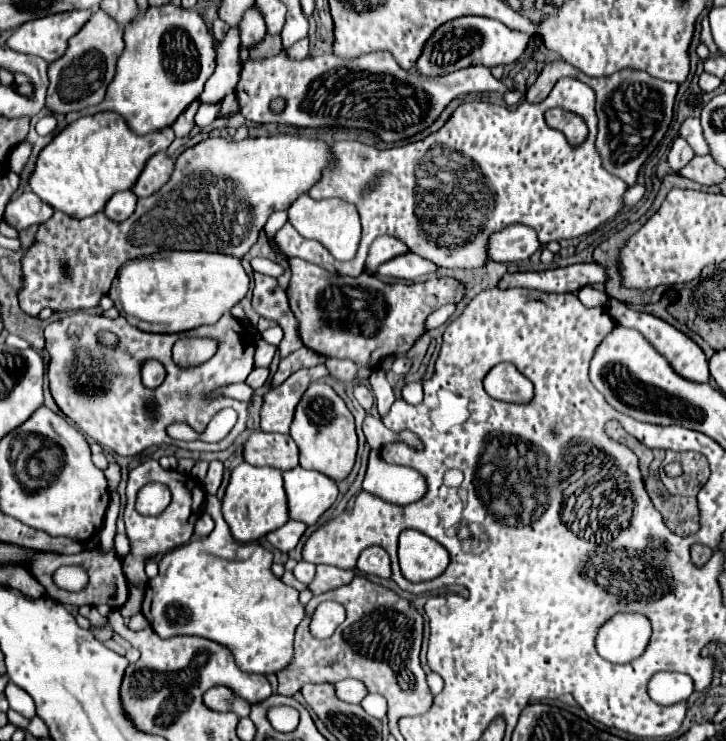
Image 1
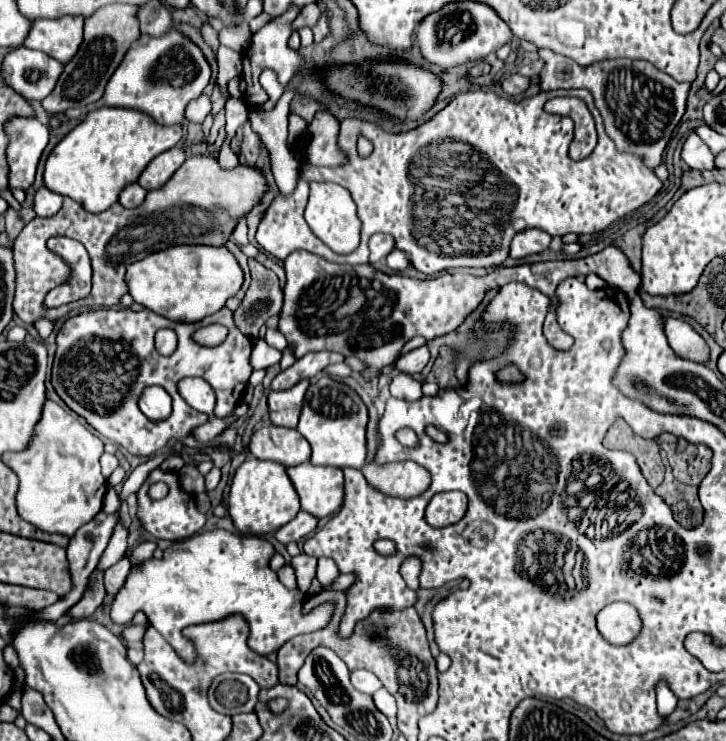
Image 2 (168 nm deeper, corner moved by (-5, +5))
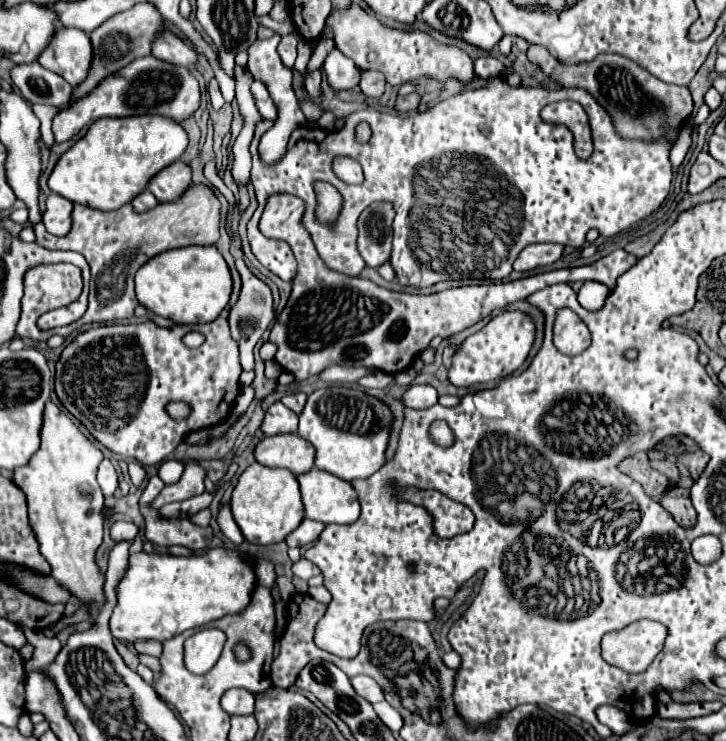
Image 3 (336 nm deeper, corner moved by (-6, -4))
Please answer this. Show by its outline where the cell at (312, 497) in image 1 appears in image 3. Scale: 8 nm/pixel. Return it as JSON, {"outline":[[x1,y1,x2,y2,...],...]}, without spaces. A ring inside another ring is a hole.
{"outline":[[312,468,298,476,306,518,324,524,352,524,360,514,356,490,350,482]]}

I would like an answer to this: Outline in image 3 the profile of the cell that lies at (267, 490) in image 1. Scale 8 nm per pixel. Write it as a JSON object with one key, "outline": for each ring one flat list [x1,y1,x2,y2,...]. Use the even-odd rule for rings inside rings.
{"outline":[[258,462,248,466,232,492,232,514,236,524,240,526,244,538,252,544,276,544,282,542,292,530,298,528,298,524,304,518,304,508,300,500,298,480,292,472,282,468,268,468]]}

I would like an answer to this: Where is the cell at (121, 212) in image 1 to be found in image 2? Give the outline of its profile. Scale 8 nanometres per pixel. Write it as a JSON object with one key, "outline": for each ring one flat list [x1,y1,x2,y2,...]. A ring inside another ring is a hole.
{"outline":[[133,183,133,185,127,185,123,191,121,191,121,197,119,197,119,203,123,207,139,207,145,199,147,191,139,185,139,183]]}

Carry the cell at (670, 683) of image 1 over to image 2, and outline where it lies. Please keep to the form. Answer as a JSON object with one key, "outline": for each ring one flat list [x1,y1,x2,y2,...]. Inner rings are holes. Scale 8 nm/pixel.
{"outline":[[659,683,657,687,657,711,661,717,667,717,675,711,677,707,677,697,673,695,673,691,667,687,667,683]]}

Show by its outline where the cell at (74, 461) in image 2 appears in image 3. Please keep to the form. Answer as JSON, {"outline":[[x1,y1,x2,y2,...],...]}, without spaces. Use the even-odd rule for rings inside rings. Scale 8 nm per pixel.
{"outline":[[52,402,46,404,42,424,42,446,22,468,14,470,14,484,28,498,28,520,40,544,40,554,52,566,56,578,70,594,90,604,92,618,104,604,104,576,100,574,94,554,102,544,102,508,104,494,96,482,96,470,102,452,78,430,78,426]]}

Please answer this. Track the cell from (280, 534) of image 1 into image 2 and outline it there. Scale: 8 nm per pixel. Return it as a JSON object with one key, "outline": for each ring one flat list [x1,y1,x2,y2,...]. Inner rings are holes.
{"outline":[[299,511,295,519,291,519,287,525,283,525,275,533,275,539,281,541,283,545,287,545,291,541,299,541,299,539,307,537,309,533,313,533,317,529,317,523,319,523,319,519,315,515,305,513,305,511]]}

